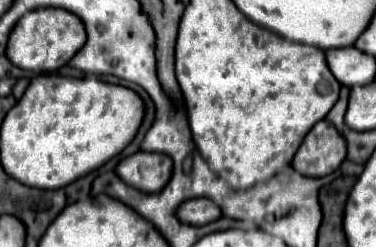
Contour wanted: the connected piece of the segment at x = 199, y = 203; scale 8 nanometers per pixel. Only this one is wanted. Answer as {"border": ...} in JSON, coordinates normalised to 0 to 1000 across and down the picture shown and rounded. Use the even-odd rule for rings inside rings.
{"border":[[[553,802],[548,810],[495,810],[473,834],[468,850],[468,883],[489,907],[505,907],[505,915],[537,915],[537,907],[553,907],[564,891],[580,891],[590,866],[580,850],[580,834],[569,834],[569,818],[559,818]]]}

